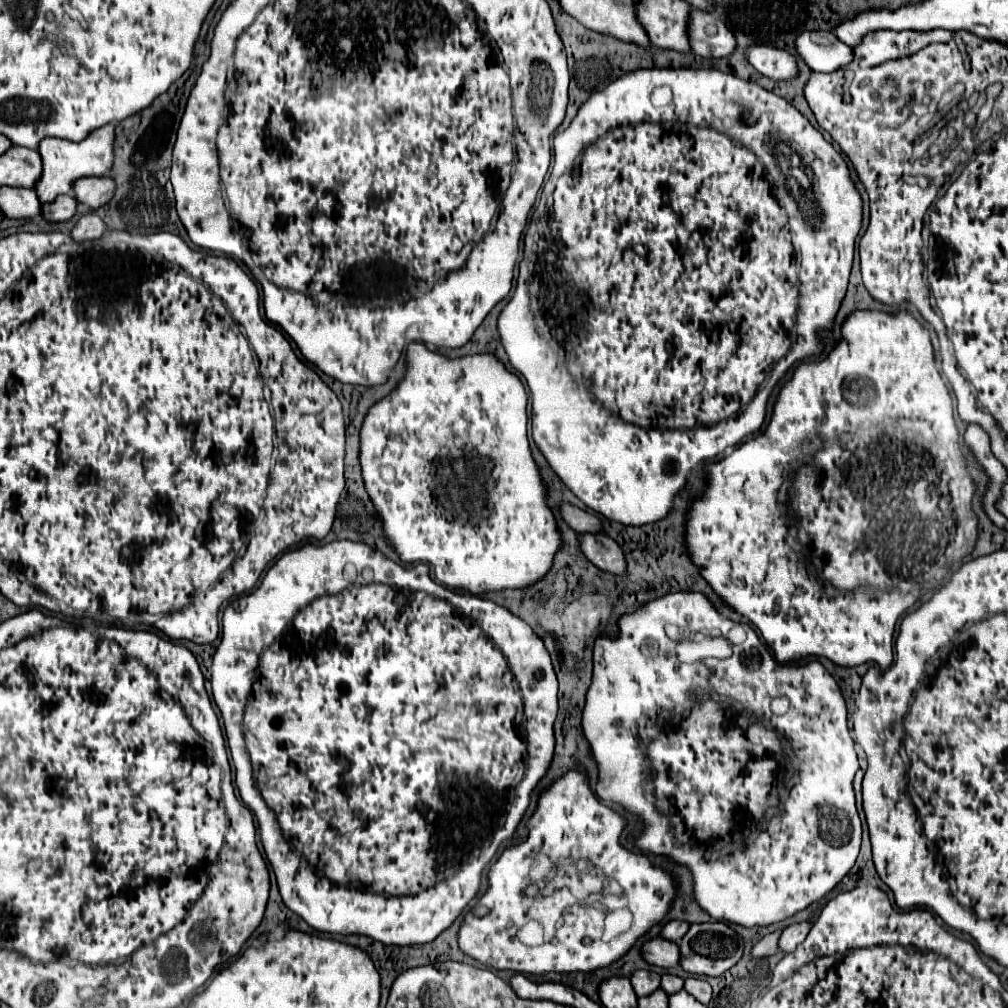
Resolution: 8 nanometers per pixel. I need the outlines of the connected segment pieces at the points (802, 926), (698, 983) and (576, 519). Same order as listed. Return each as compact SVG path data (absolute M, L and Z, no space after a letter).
M798 922L798 924L788 926L782 932L782 938L780 938L780 950L782 952L792 952L798 944L804 942L804 938L810 932L810 928L812 928L812 922Z
M688 978L686 984L684 984L684 990L688 994L692 994L696 1000L700 1000L702 1004L708 1004L710 998L712 998L712 988L706 980L700 980L700 978Z
M562 504L560 510L562 510L562 516L568 522L568 526L572 526L576 532L580 532L580 534L602 532L602 522L600 522L598 516L594 516L590 512L584 512L584 510L580 510L572 504Z

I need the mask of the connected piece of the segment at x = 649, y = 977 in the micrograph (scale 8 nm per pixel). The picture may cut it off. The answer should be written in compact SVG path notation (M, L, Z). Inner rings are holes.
M636 970L630 978L632 986L634 986L634 992L638 996L648 996L652 994L654 990L660 988L660 974L656 972L650 972L650 970Z

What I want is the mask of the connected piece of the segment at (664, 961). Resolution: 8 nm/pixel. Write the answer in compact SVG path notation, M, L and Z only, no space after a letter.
M654 938L648 940L642 946L642 956L646 962L660 966L660 968L674 968L680 964L680 948L678 944L666 940L666 938Z

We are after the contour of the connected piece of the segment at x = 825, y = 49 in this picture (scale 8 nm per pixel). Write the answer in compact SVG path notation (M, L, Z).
M832 32L800 34L796 50L814 72L836 72L854 60L854 50Z

